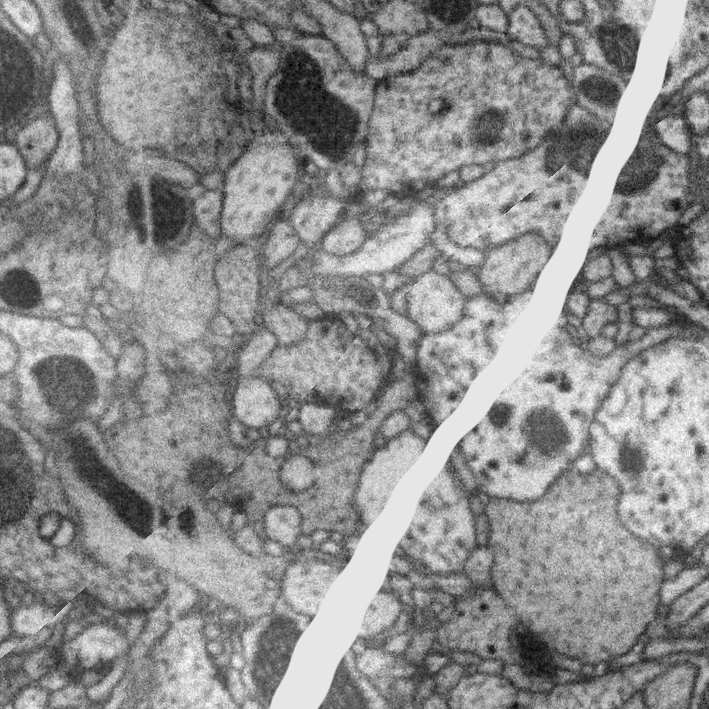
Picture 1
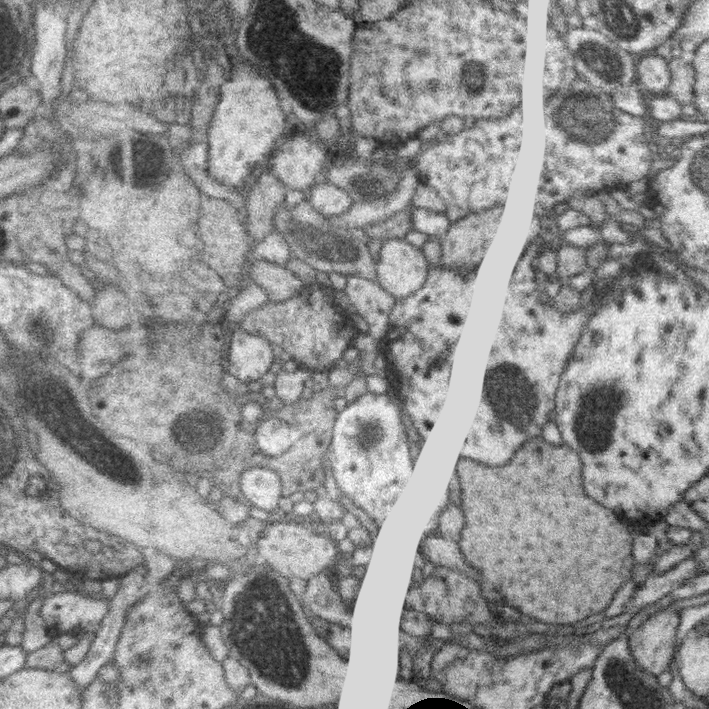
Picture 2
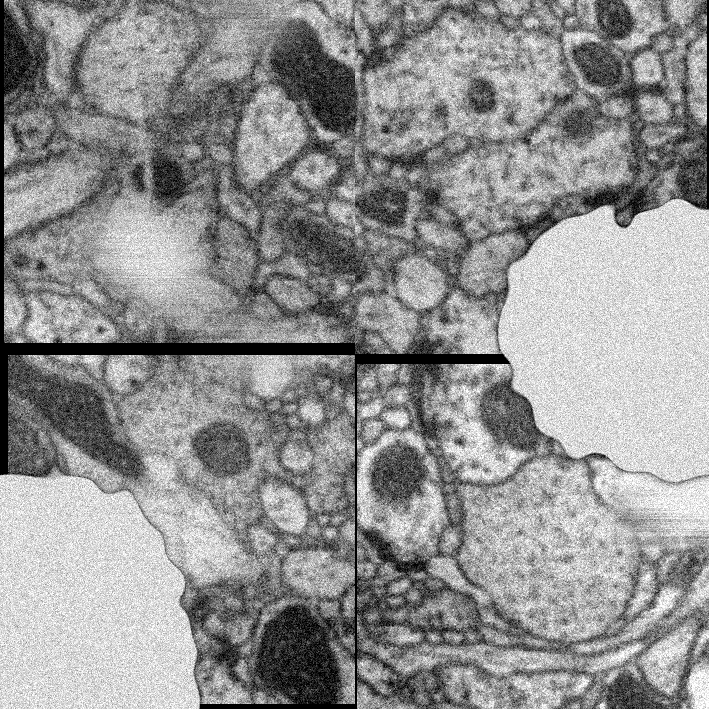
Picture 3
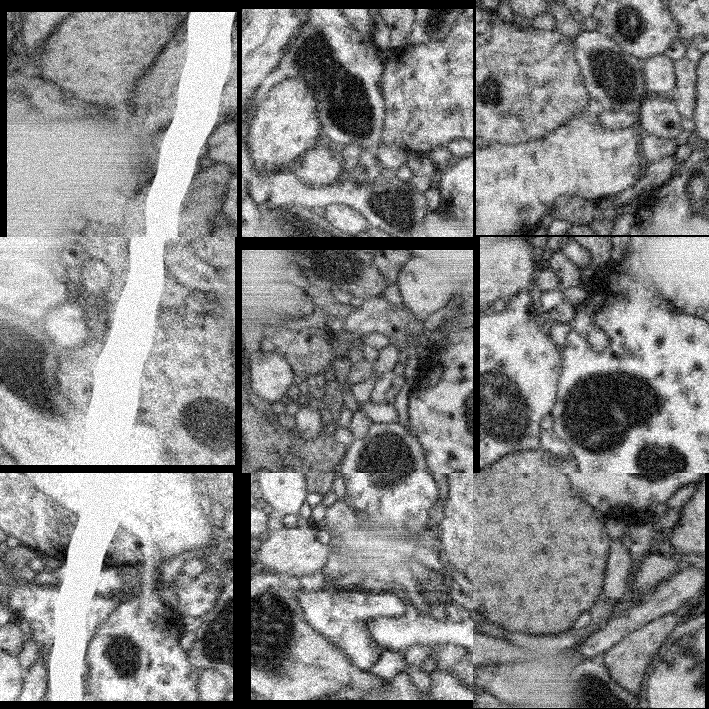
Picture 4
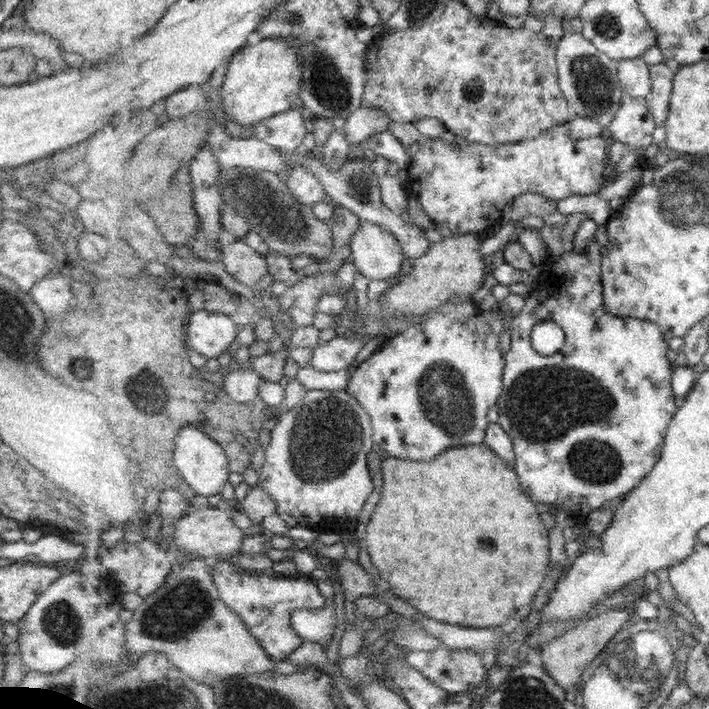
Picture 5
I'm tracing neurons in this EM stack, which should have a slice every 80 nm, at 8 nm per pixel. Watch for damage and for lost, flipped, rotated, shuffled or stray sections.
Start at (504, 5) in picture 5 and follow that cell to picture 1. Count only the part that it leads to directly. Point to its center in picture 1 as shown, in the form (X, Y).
(524, 26)

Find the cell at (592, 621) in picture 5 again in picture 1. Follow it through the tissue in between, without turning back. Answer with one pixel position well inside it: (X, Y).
(669, 698)

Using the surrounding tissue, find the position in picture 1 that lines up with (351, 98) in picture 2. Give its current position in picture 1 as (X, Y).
(368, 152)

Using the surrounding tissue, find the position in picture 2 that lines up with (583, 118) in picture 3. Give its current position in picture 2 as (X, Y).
(588, 114)

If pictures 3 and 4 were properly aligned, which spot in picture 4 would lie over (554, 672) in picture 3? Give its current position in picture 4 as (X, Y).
(521, 664)

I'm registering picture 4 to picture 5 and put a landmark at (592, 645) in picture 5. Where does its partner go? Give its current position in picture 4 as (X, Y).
(653, 643)

